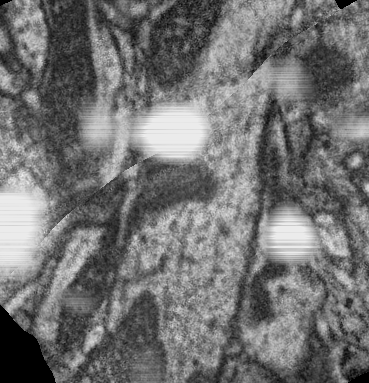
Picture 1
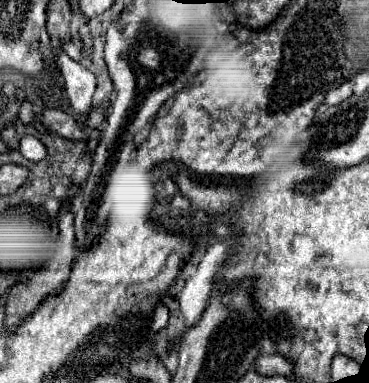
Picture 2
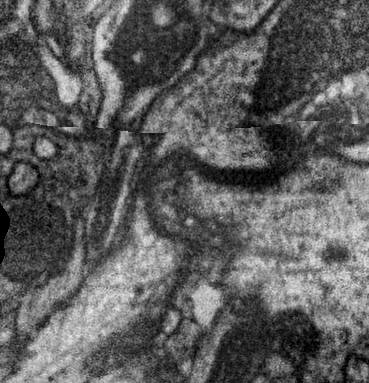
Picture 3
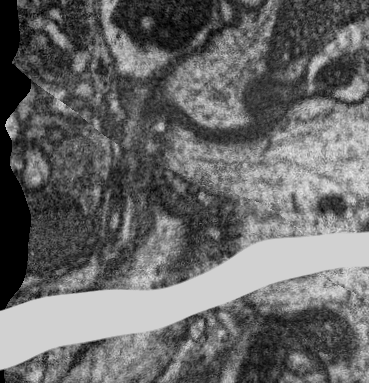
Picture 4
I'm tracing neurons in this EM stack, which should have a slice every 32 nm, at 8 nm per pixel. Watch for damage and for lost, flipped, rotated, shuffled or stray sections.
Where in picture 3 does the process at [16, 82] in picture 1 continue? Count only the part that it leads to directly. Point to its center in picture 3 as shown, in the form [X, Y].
[277, 366]

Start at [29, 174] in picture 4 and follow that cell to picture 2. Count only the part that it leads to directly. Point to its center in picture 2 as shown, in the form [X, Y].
[10, 177]

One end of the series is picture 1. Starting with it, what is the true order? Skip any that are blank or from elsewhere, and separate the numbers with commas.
1, 2, 3, 4

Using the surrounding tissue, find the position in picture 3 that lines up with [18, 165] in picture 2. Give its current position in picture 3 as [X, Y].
[30, 165]

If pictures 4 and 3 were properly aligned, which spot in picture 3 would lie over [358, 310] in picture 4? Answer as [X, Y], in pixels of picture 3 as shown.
[332, 315]

